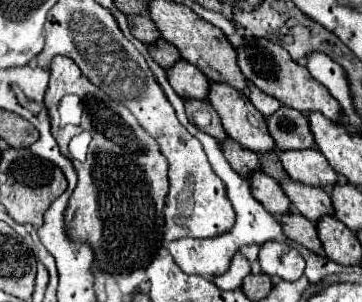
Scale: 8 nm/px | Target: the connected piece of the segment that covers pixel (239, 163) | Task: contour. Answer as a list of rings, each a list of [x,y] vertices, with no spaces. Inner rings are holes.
[[[226,137],[226,141],[220,143],[224,157],[228,159],[228,163],[242,175],[242,177],[250,177],[248,173],[252,171],[260,171],[260,159],[254,151],[248,151],[244,147],[240,147],[240,143],[236,143],[234,139]]]

